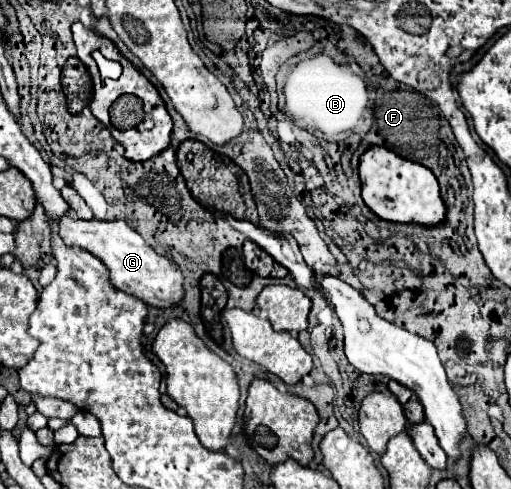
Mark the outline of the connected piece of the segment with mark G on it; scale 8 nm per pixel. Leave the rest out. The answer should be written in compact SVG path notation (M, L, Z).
M63 215L59 219L59 237L67 243L67 247L79 247L91 251L97 259L103 261L105 267L109 267L113 287L139 297L147 305L167 309L179 303L179 299L183 297L183 275L175 267L175 263L157 255L143 241L143 237L135 229L131 229L125 221L99 221L99 219L81 221L71 215Z

